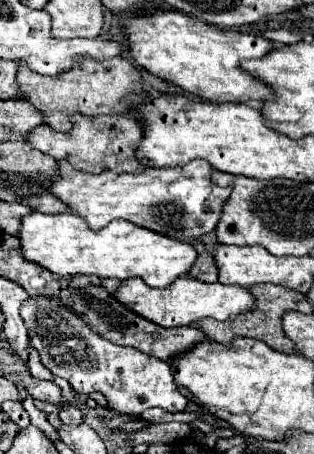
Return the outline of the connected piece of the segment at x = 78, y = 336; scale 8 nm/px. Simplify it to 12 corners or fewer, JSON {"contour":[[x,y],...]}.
{"contour":[[58,296],[20,306],[42,364],[108,406],[184,412],[170,364],[94,332]]}

